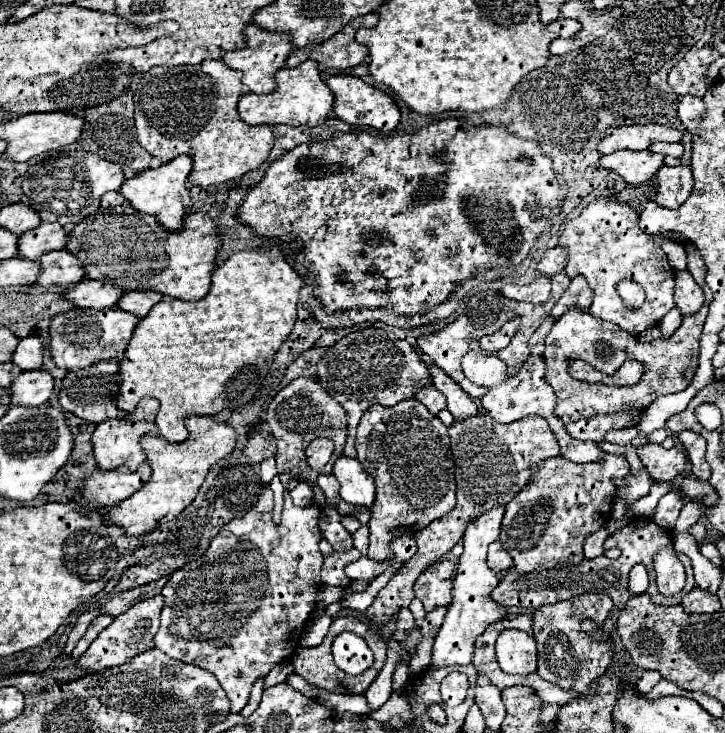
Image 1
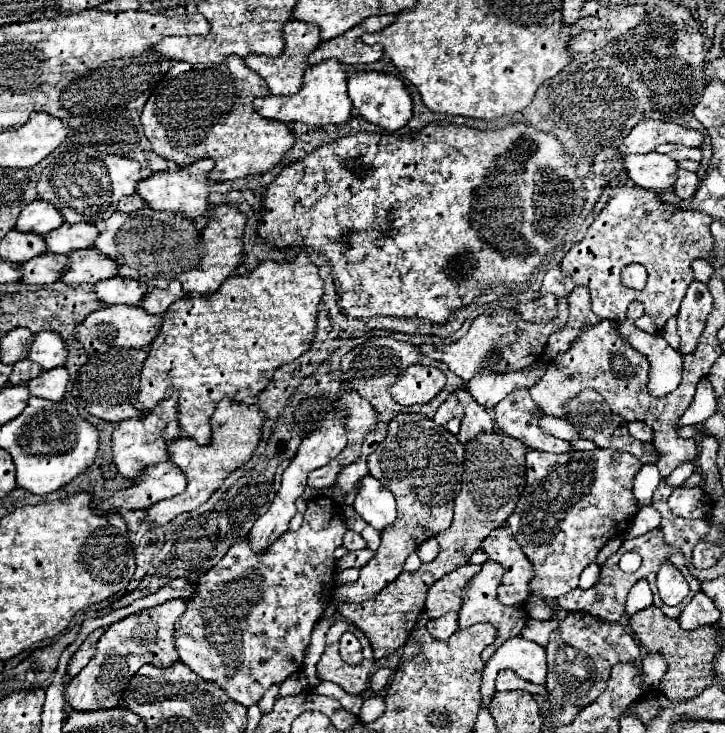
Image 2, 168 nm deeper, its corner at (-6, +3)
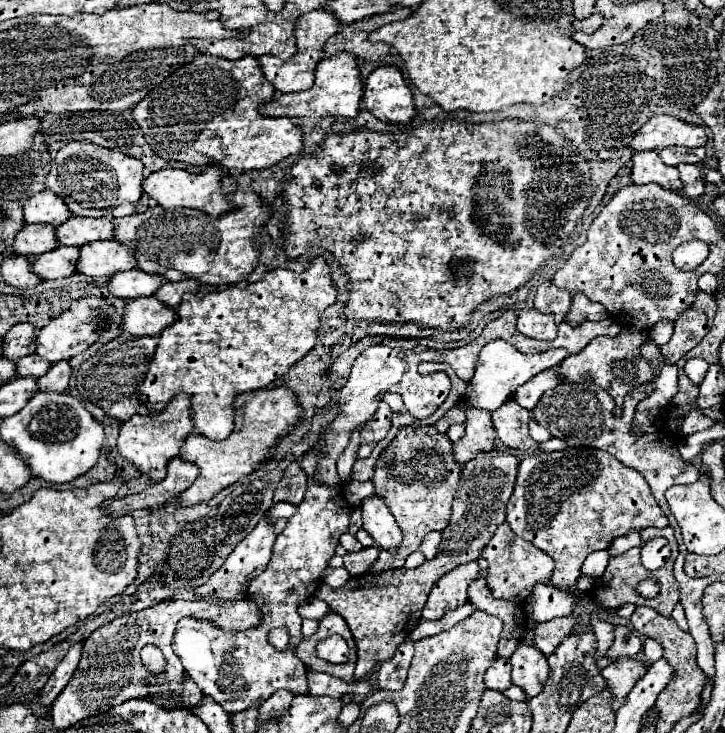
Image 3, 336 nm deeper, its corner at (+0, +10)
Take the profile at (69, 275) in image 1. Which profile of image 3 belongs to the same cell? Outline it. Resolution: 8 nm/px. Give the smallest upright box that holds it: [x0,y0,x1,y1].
[76,241,134,277]

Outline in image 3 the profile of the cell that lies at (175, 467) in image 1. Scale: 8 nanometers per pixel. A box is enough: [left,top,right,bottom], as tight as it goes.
[178,387,302,505]

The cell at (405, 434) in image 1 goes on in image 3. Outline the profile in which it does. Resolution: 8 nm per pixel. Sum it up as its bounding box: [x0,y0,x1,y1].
[368,425,460,573]

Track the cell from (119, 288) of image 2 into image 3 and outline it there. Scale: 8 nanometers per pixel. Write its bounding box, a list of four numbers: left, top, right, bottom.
[108,269,162,299]

